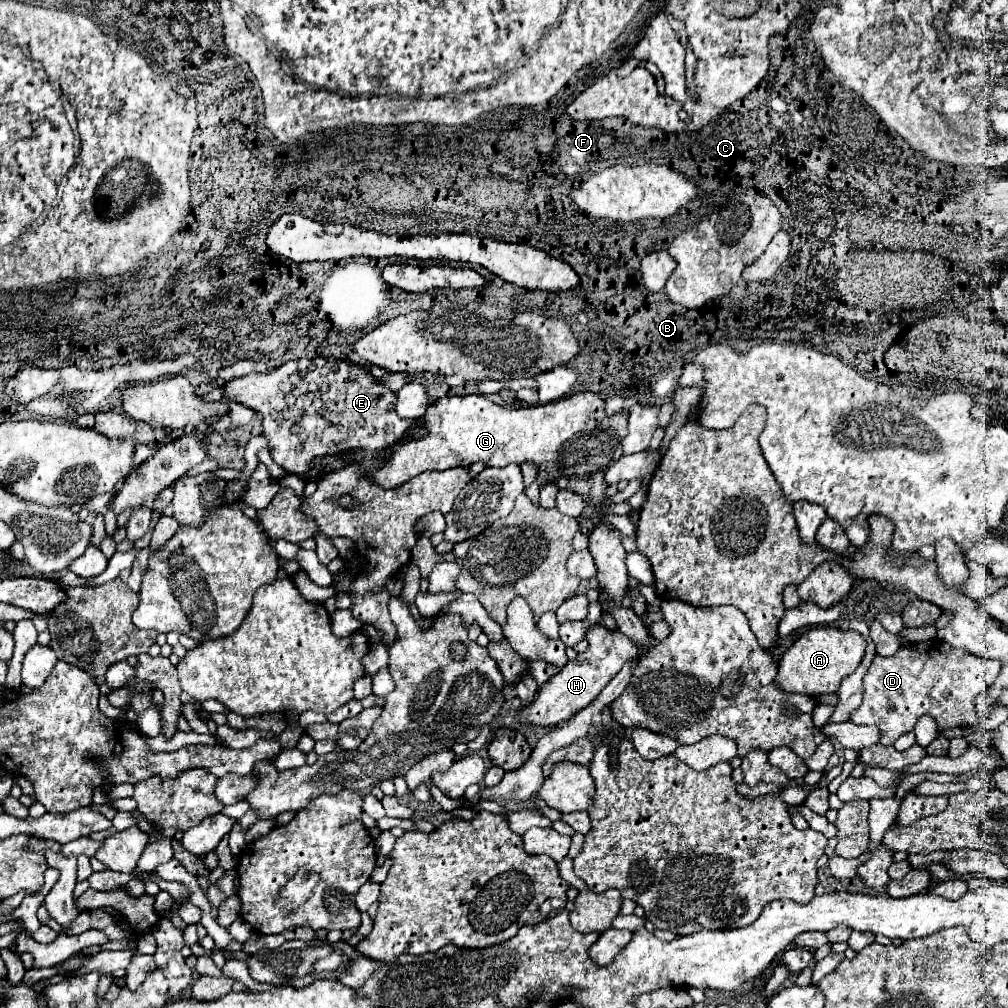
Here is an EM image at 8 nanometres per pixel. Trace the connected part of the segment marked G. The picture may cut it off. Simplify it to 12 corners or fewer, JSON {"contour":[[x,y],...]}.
{"contour":[[578,392],[504,408],[430,404],[428,434],[398,442],[380,486],[424,470],[532,460],[602,504],[630,412]]}

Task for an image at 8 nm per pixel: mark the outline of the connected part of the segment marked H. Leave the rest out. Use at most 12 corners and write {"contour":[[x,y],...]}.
{"contour":[[602,622],[540,686],[522,722],[558,726],[642,648]]}

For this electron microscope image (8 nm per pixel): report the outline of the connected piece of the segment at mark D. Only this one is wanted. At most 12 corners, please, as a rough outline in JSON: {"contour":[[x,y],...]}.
{"contour":[[942,640],[874,658],[852,722],[976,726],[1000,662]]}

